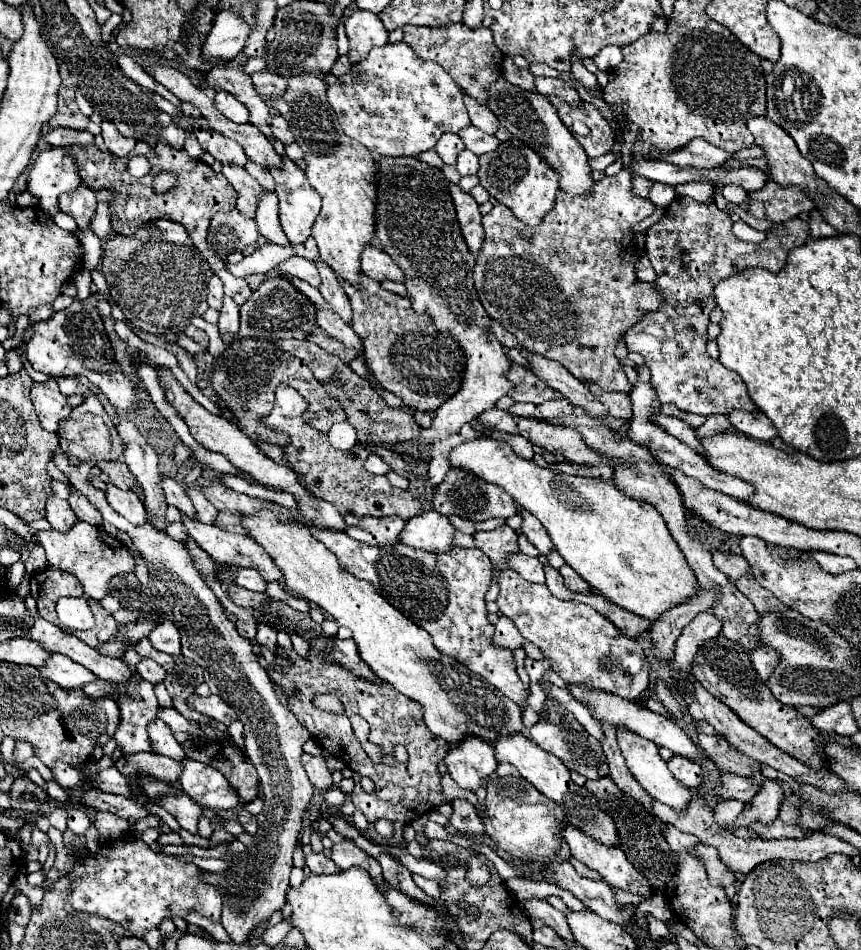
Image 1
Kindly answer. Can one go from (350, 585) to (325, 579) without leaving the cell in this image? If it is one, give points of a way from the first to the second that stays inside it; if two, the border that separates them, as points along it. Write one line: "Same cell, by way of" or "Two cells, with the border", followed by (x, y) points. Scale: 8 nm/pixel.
Same cell, by way of (337, 585)

